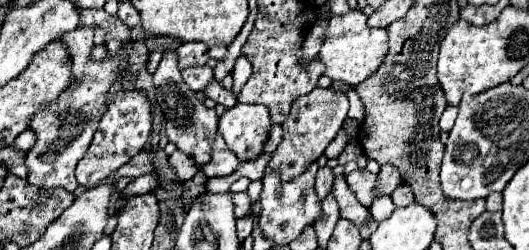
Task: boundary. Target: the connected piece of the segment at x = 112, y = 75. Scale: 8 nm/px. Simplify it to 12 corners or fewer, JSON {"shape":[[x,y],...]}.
{"shape":[[93,29],[69,47],[73,83],[31,119],[27,181],[77,189],[121,59],[91,59]]}

